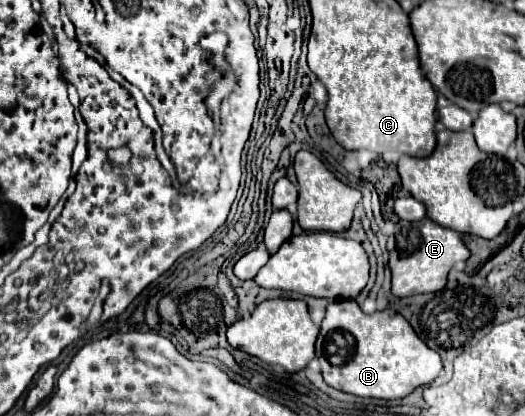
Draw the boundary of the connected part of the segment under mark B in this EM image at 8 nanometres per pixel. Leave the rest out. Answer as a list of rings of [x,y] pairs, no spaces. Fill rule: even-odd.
[[[339,299],[327,305],[327,315],[321,323],[321,331],[317,339],[317,359],[321,363],[323,379],[331,387],[357,397],[375,397],[375,399],[403,399],[409,393],[413,393],[417,387],[433,383],[439,371],[443,369],[439,353],[429,349],[427,343],[419,339],[419,335],[413,331],[407,319],[403,319],[403,315],[399,315],[393,309],[367,315],[353,299]]]

